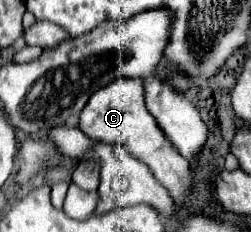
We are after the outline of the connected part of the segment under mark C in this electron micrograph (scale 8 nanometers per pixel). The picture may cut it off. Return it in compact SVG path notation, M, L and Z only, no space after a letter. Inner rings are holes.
M125 78L113 80L109 86L95 92L79 118L79 130L89 138L103 142L119 142L131 156L141 160L151 168L155 178L169 190L175 202L183 202L185 194L193 190L193 178L189 170L189 162L177 152L177 148L165 138L157 120L149 114L143 104L143 80L141 78Z

